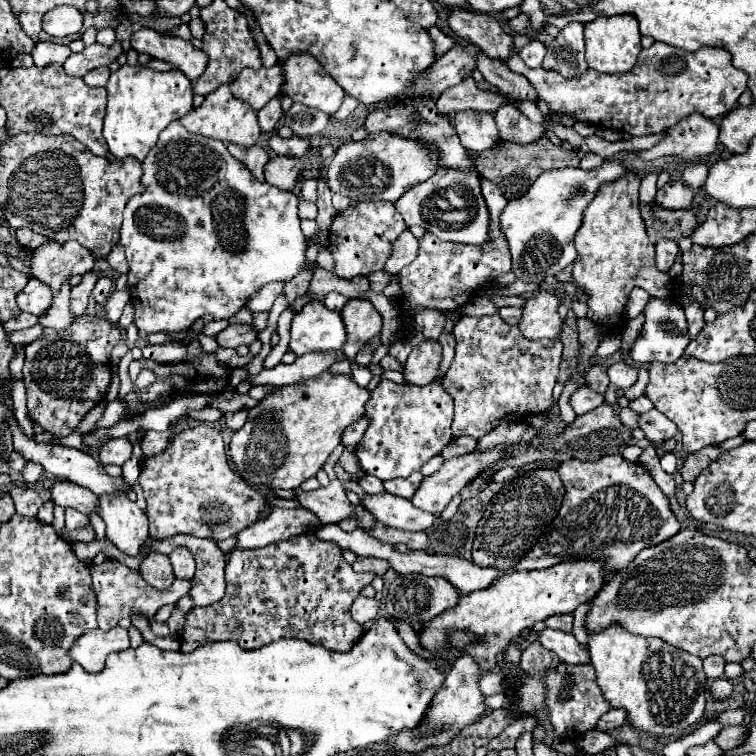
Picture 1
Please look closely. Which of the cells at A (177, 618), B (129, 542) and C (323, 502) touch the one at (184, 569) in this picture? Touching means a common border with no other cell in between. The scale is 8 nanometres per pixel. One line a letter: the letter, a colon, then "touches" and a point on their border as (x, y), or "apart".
A: apart
B: apart
C: apart

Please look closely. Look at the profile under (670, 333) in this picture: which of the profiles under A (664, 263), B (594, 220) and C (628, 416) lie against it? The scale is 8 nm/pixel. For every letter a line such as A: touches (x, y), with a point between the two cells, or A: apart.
A: apart
B: touches (661, 297)
C: apart

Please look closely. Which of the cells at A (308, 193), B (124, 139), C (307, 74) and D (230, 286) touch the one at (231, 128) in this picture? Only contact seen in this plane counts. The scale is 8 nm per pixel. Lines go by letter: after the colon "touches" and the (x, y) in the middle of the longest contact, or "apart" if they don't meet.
A: apart
B: touches (186, 115)
C: apart
D: touches (200, 134)

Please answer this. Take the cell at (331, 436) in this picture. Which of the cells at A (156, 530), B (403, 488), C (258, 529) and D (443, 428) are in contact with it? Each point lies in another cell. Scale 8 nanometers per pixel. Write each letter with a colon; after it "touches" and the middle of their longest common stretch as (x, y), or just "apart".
A: touches (235, 469)
B: apart
C: apart
D: touches (366, 404)

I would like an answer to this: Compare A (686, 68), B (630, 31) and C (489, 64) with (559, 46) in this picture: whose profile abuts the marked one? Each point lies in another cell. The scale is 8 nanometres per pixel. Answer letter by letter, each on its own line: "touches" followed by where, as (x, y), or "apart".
A: touches (561, 75)
B: touches (584, 47)
C: apart

